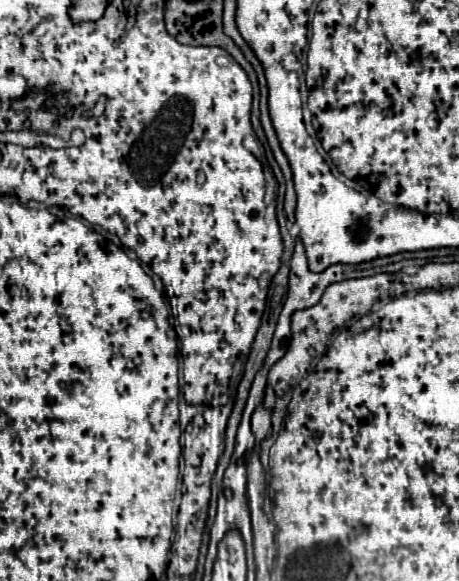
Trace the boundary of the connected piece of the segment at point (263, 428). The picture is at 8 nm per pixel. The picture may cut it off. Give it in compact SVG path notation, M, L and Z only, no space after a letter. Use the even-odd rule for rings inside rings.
M264 405L256 408L251 418L251 429L255 436L255 442L260 443L266 438L267 431L271 429L271 411L264 408Z

